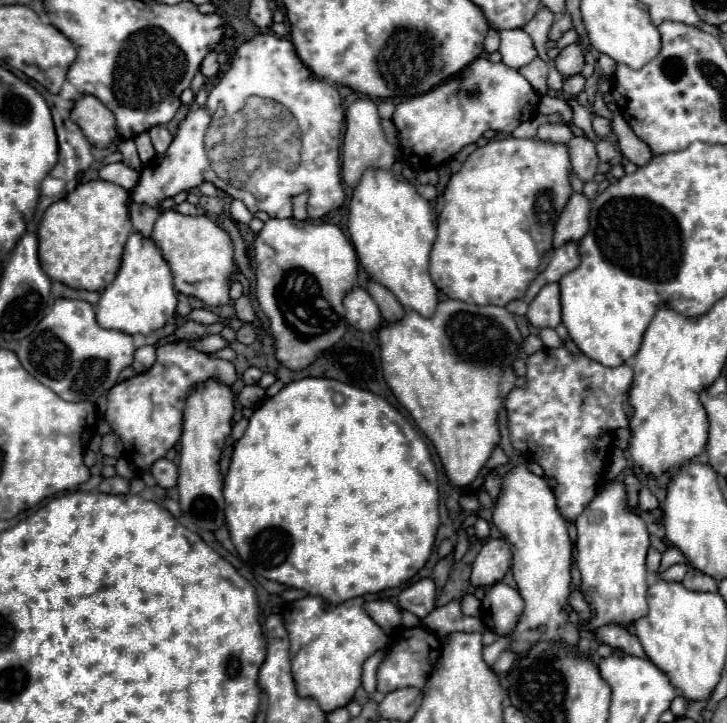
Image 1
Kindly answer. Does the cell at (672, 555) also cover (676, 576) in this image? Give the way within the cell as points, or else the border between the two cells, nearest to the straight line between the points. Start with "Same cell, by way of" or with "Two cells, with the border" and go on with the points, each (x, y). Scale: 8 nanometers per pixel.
Two cells, with the border (657, 573), (664, 572), (664, 570), (667, 570), (670, 566), (673, 566), (674, 564), (687, 564)

